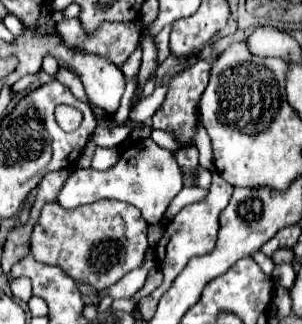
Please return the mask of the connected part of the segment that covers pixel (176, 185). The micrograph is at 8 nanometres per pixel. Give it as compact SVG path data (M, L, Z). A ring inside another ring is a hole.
M146 138L146 140L138 140L138 144L134 142L128 150L124 150L118 164L110 170L104 172L94 168L74 170L58 194L58 204L64 210L74 210L78 206L102 198L114 198L136 206L148 224L158 224L168 204L180 190L182 190L182 172L176 164L174 154L166 148L160 148L152 138Z

